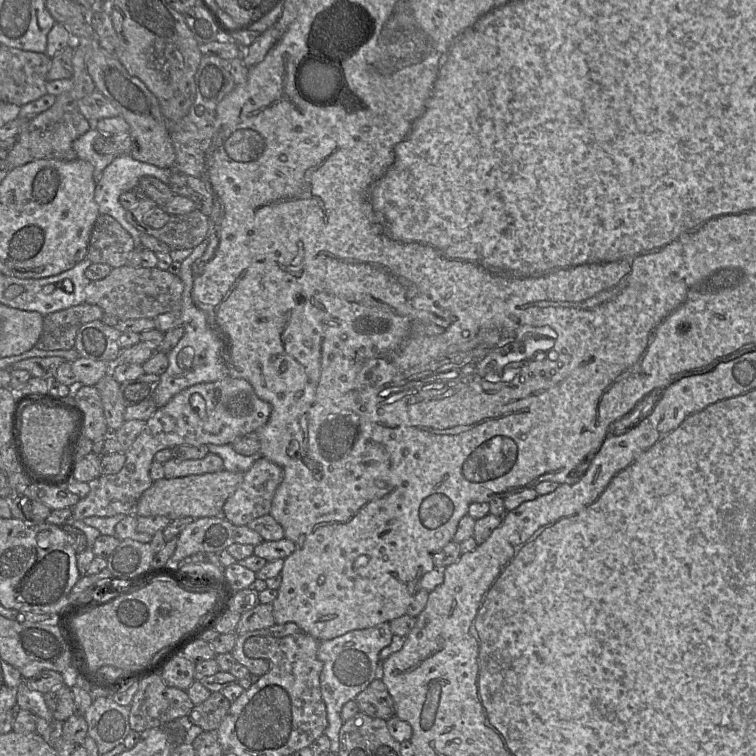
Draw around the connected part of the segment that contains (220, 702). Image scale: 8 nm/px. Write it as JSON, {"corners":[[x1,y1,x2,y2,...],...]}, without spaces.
{"corners":[[211,692,201,704,194,705,188,717,204,731,215,731,230,709,231,702,221,692]]}

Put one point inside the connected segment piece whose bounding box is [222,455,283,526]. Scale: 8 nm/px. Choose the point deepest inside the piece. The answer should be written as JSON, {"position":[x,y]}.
{"position":[253,497]}

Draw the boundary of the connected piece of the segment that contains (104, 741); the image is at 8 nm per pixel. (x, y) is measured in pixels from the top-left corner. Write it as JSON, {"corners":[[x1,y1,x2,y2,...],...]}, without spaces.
{"corners":[[101,696,92,701,84,718,88,736,97,744,99,754,123,744,132,730,129,724,129,707,117,704,111,697]]}

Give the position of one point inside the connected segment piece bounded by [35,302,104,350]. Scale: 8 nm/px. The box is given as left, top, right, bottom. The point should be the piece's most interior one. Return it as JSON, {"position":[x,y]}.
{"position":[60,328]}

